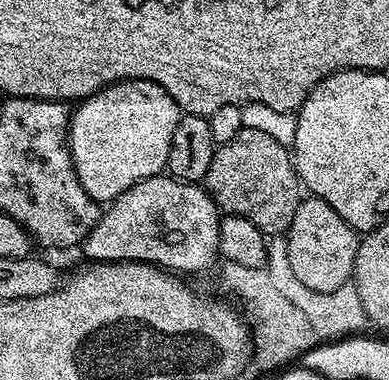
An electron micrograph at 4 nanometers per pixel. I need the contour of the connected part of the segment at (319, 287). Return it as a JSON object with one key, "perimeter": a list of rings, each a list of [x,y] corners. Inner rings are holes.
{"perimeter":[[[303,198],[284,240],[292,270],[307,291],[332,293],[351,282],[360,235],[348,225],[348,221],[344,221],[344,217],[340,217],[340,213],[336,213],[336,209],[332,209],[332,205],[328,205],[328,201]]]}

